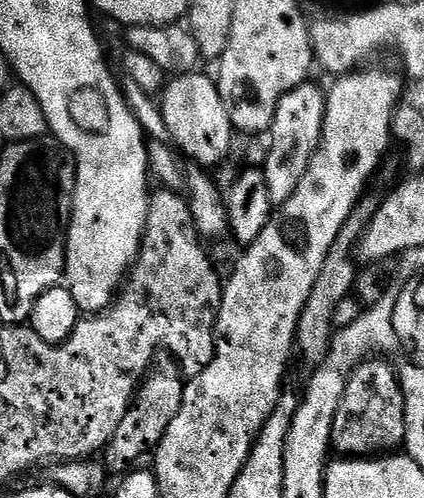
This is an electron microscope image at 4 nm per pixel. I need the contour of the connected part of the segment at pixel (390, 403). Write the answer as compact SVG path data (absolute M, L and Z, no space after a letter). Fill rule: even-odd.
M366 359L349 374L345 393L333 410L332 448L334 445L337 449L346 449L349 455L385 455L400 450L405 444L407 423L401 379L388 360L377 360L381 361Z

